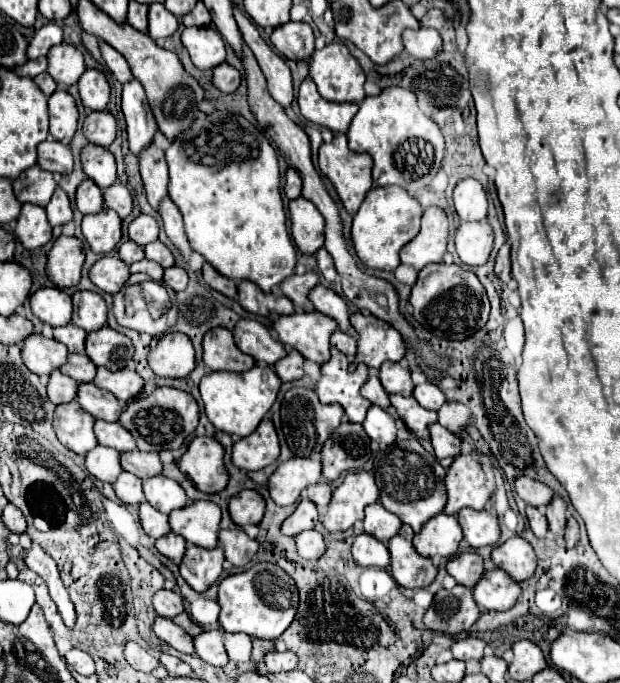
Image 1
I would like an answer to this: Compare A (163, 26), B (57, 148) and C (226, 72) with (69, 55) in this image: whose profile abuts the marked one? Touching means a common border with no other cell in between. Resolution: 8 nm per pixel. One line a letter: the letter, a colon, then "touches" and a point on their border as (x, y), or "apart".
A: apart
B: apart
C: apart

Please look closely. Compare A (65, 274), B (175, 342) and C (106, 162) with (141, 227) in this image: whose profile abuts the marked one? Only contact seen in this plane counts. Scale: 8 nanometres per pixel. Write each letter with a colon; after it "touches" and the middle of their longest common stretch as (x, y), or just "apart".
A: apart
B: apart
C: apart

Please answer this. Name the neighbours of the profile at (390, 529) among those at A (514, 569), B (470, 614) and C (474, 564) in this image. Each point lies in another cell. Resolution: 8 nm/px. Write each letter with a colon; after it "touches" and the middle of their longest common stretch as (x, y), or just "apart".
A: apart
B: apart
C: apart

